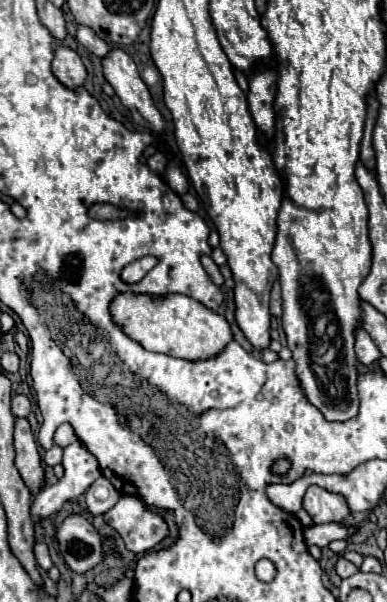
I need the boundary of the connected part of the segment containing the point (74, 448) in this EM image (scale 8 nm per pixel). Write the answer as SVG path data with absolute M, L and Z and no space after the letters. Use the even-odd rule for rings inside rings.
M74 441L74 443L70 443L68 447L64 447L62 465L64 465L64 469L66 469L64 477L62 477L56 485L50 485L48 489L40 491L40 493L34 497L32 505L30 505L30 515L32 515L32 521L34 521L34 537L36 537L34 553L36 553L38 565L40 565L42 569L50 569L50 567L52 567L52 561L50 561L50 555L48 555L48 545L46 545L46 541L44 541L44 529L42 529L40 521L52 517L54 513L58 513L66 501L70 501L70 499L74 499L74 497L80 497L80 495L102 475L96 457L94 457L94 455L84 447L84 443L80 443L80 441Z

